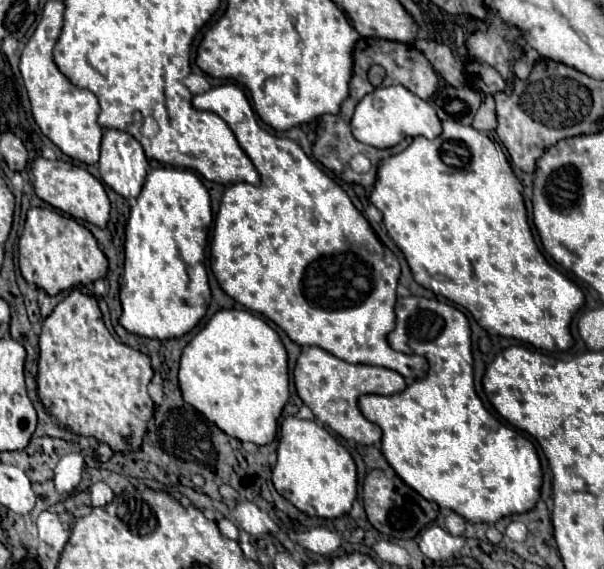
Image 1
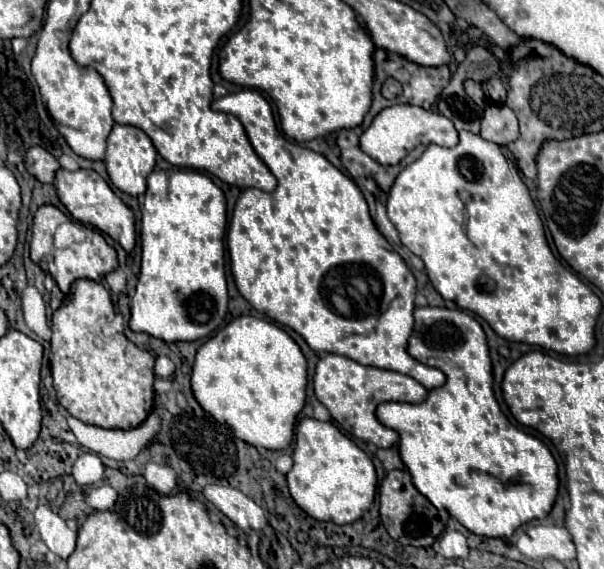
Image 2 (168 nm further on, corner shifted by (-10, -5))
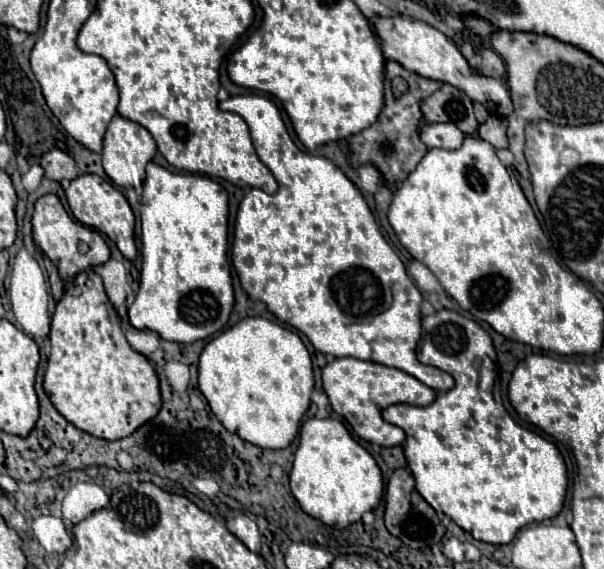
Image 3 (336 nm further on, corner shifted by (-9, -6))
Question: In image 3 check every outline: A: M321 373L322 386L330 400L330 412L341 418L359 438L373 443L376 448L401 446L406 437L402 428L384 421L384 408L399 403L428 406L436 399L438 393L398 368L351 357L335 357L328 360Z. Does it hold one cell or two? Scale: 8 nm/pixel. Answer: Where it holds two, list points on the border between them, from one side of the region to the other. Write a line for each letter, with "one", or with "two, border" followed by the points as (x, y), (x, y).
A: one

